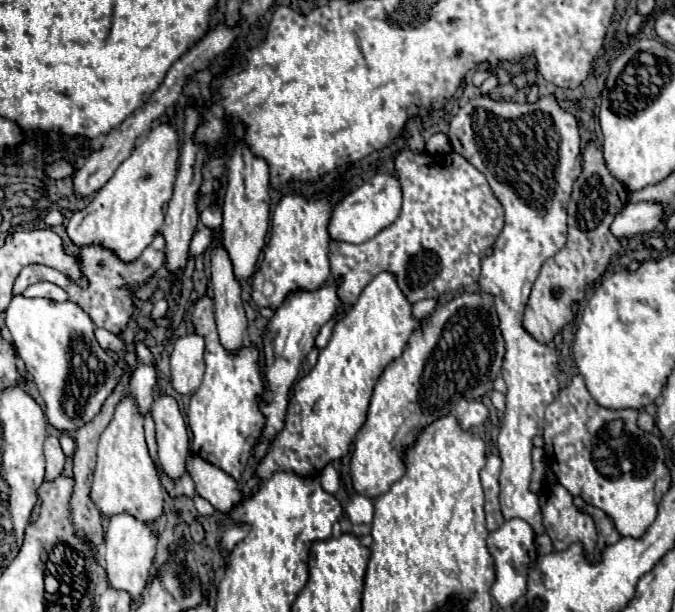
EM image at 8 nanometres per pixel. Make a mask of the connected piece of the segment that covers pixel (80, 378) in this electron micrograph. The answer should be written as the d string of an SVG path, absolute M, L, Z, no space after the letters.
M14 296L6 308L6 326L18 358L26 364L40 396L46 402L46 416L58 430L78 430L90 422L104 400L118 384L124 368L110 358L94 338L90 316L74 302Z

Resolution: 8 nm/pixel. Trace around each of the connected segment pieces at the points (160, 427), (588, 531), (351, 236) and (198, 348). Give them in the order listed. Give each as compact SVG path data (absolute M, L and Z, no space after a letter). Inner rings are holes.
M156 396L152 404L152 418L156 422L158 460L164 474L178 480L186 472L188 432L178 404L170 396Z
M544 486L538 492L544 516L544 528L556 550L566 550L574 542L582 542L586 556L594 556L596 526L590 514L574 504L574 496L564 486Z
M376 174L368 182L364 182L360 188L352 190L334 208L330 224L328 224L328 232L334 240L362 244L370 240L372 236L376 236L380 230L384 230L386 226L390 226L398 218L400 206L402 206L402 188L398 178L392 174Z
M186 334L178 338L172 358L170 358L170 372L172 372L172 388L178 394L192 394L198 390L202 382L202 366L204 366L204 338L198 334Z

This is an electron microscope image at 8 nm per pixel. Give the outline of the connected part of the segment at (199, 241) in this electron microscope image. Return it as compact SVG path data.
M202 226L200 230L196 230L194 232L194 236L192 236L192 242L190 242L190 252L188 252L188 256L190 256L190 260L192 258L196 258L196 256L200 256L208 246L212 244L212 230L210 228L206 228L206 226Z

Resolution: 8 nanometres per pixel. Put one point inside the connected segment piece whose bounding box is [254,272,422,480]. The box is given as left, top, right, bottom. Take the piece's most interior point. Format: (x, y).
(327, 408)

